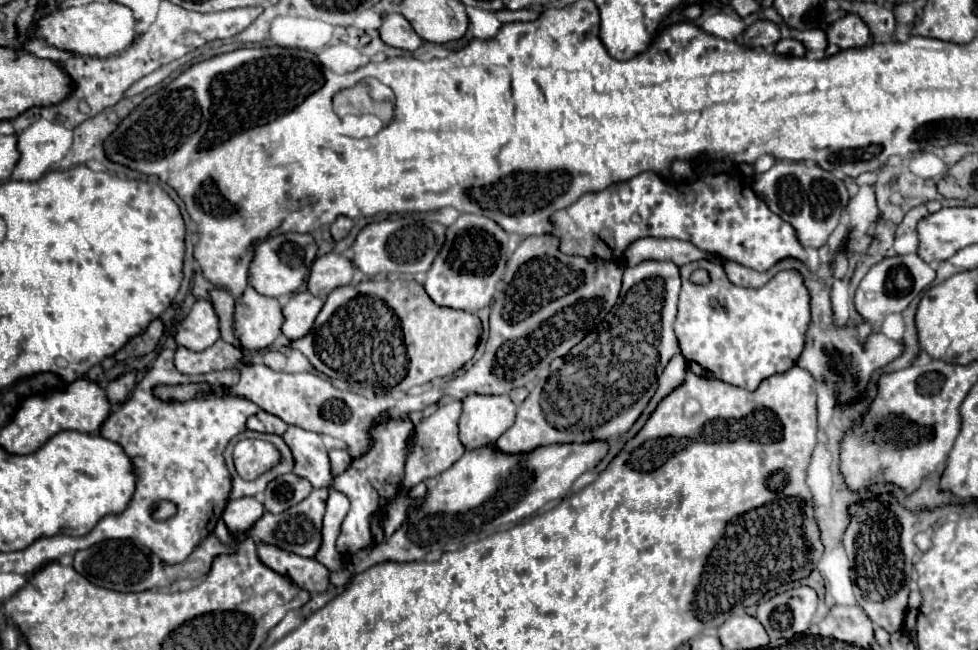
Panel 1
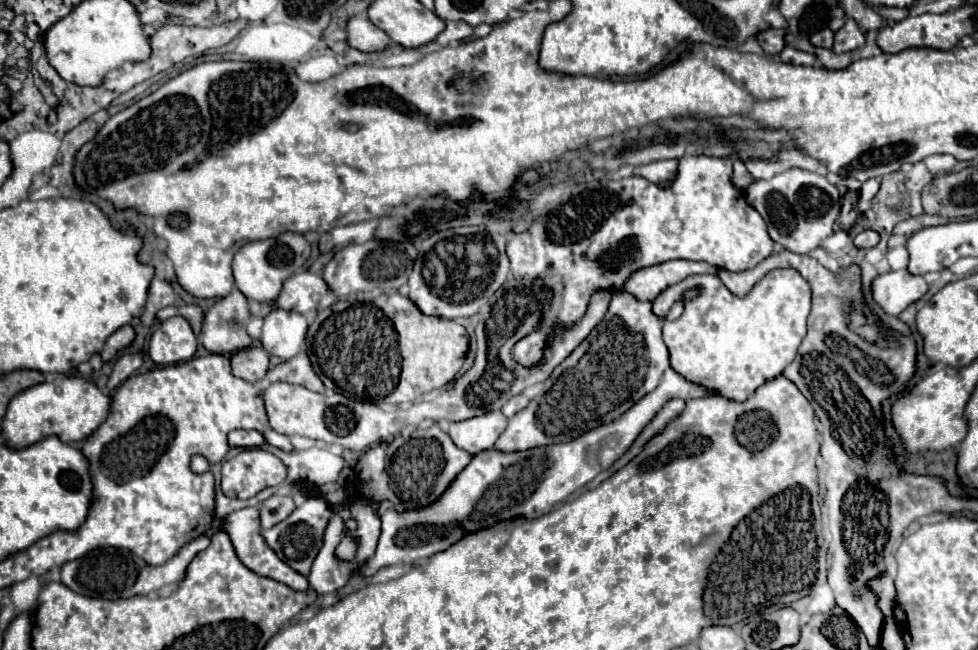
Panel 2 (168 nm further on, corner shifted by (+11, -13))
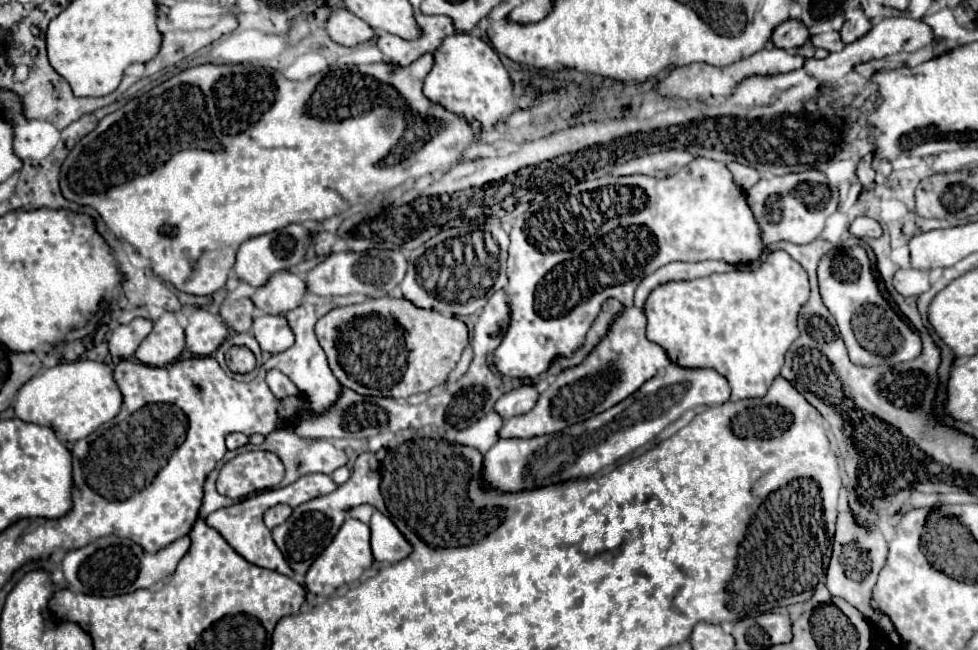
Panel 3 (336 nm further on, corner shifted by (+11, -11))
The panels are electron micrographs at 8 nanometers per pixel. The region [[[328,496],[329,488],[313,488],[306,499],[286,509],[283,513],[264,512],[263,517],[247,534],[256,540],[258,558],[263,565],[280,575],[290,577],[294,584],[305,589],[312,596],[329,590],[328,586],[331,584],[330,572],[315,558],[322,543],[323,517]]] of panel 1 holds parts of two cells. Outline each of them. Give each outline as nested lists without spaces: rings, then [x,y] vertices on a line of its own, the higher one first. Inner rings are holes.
[[[313,488],[306,499],[286,509],[283,513],[275,514],[266,511],[248,531],[247,536],[251,536],[257,542],[276,545],[301,557],[315,558],[322,543],[323,517],[328,496],[329,488]]]
[[[255,542],[257,554],[263,565],[276,573],[290,577],[294,584],[312,596],[330,588],[330,572],[316,558],[306,558],[281,549],[276,545]]]

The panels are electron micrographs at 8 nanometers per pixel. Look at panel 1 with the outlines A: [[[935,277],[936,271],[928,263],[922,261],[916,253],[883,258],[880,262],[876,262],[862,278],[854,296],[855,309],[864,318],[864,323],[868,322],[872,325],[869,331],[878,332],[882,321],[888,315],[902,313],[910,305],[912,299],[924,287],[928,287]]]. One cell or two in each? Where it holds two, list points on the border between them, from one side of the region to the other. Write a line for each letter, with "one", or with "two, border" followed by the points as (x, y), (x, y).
A: one

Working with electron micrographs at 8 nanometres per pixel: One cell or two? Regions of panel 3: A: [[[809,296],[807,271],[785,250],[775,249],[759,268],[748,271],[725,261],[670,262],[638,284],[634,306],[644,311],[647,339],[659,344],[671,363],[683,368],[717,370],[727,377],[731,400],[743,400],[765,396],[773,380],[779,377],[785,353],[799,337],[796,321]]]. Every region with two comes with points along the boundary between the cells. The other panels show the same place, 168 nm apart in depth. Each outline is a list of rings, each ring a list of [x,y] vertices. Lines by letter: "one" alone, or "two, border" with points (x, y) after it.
A: two, border (737, 267), (696, 279), (661, 283), (648, 294), (643, 308)

